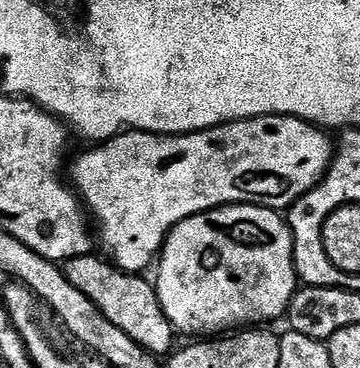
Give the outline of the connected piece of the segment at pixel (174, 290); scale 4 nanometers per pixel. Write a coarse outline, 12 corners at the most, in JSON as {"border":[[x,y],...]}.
{"border":[[220,206],[156,262],[179,335],[258,328],[300,279],[287,219]]}

